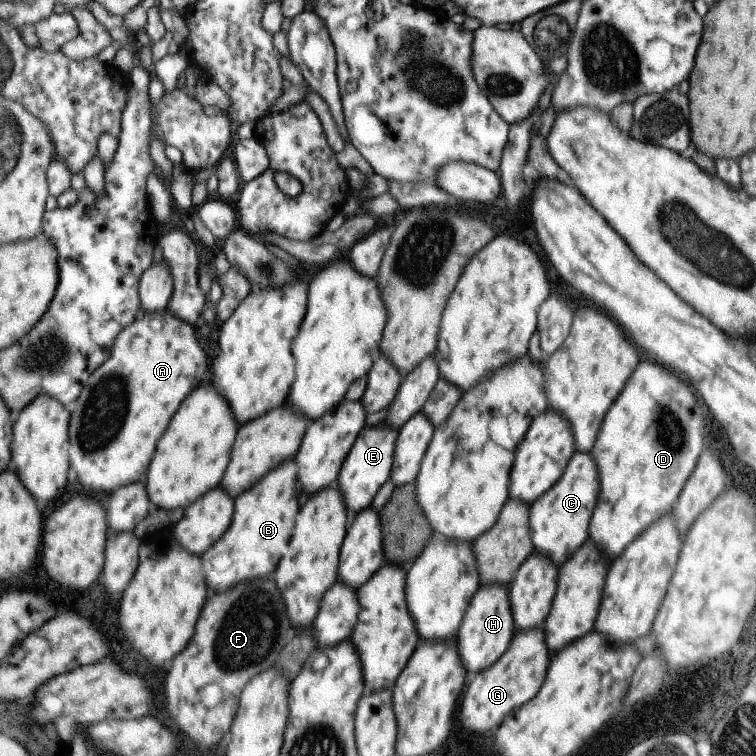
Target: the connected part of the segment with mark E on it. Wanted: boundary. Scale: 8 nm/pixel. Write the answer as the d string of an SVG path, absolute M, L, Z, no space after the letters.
M384 420L375 426L365 426L363 432L359 434L357 442L353 445L343 465L338 482L341 496L347 504L351 517L367 510L373 504L377 492L383 488L383 484L389 482L395 466L395 452L397 452L399 433L400 430L388 426L387 420Z

